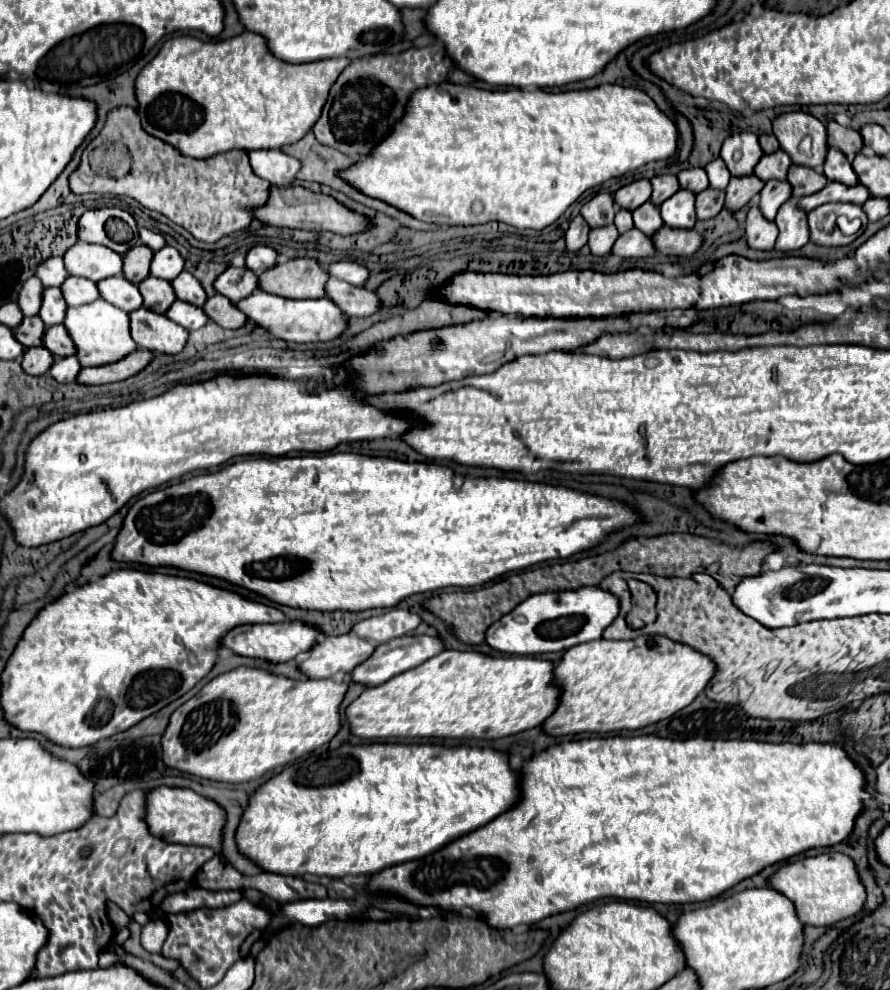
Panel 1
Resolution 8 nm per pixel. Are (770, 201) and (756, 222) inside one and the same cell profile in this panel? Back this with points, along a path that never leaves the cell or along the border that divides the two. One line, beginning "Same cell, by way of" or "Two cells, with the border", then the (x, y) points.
Two cells, with the border (756, 203), (760, 206), (763, 216), (765, 216), (767, 220), (774, 221)

